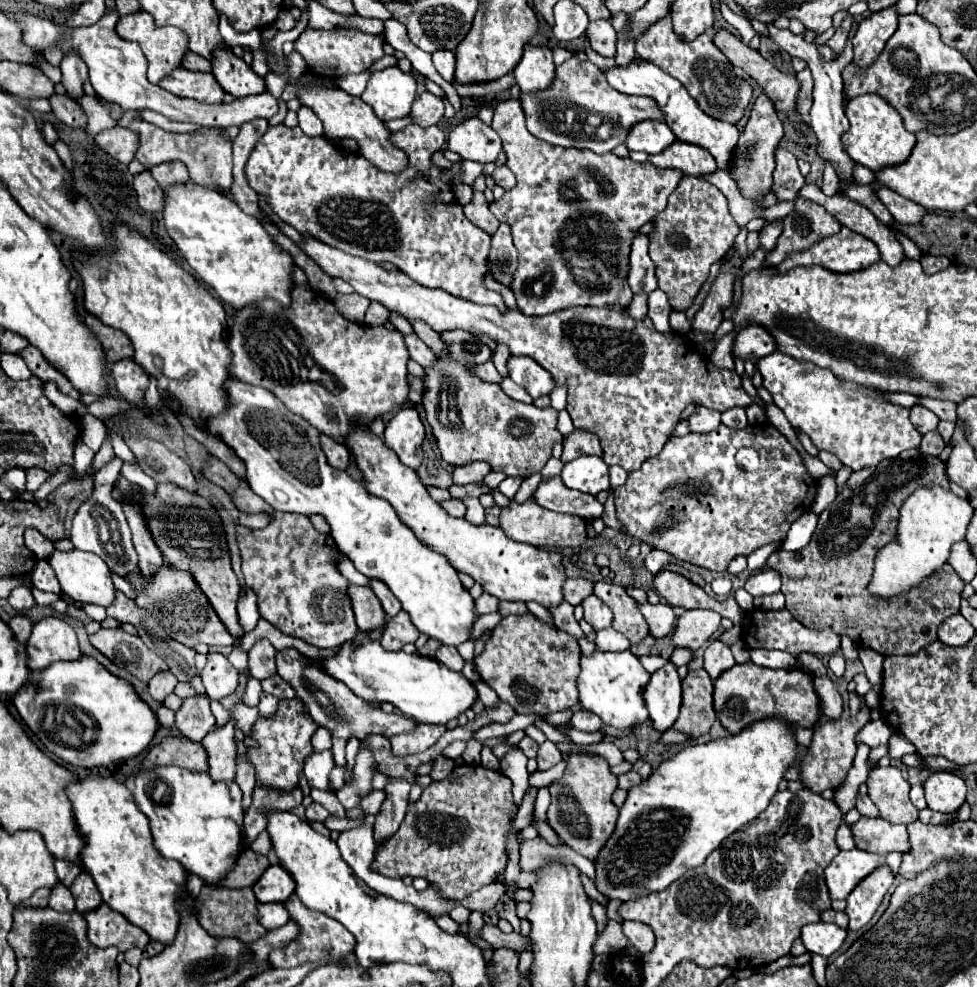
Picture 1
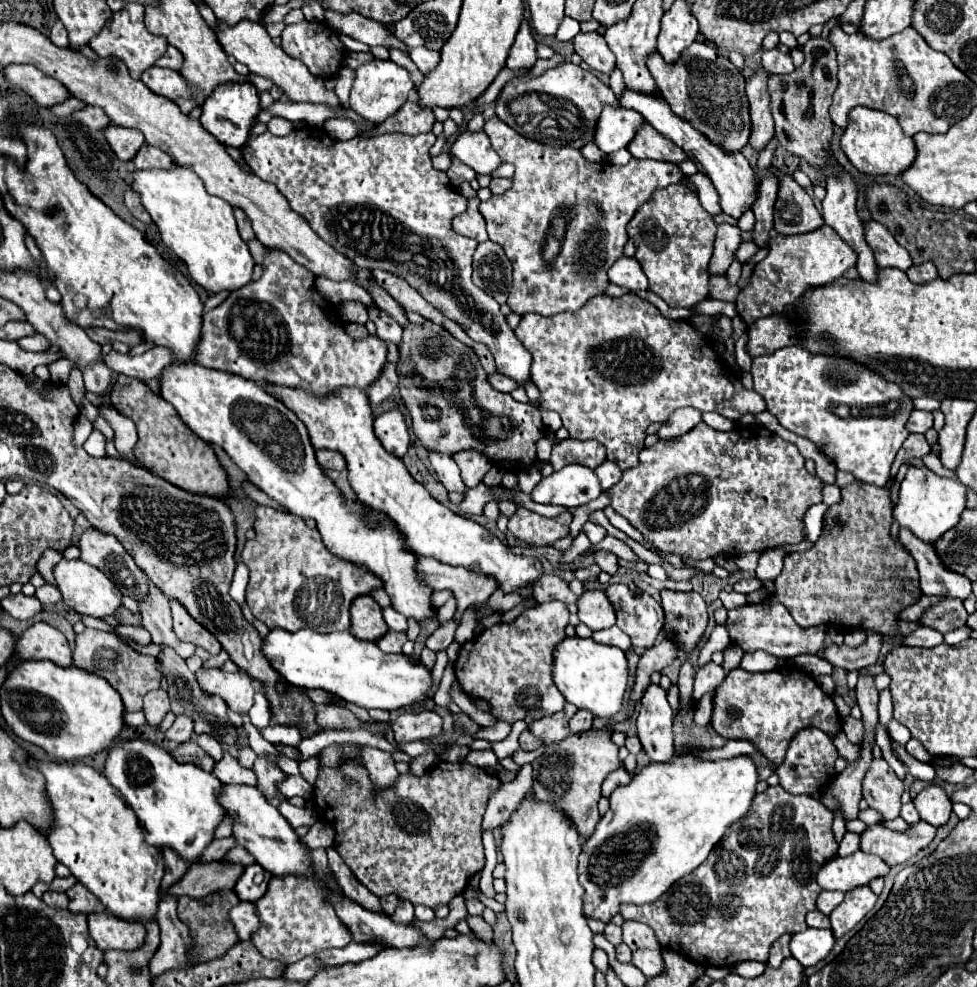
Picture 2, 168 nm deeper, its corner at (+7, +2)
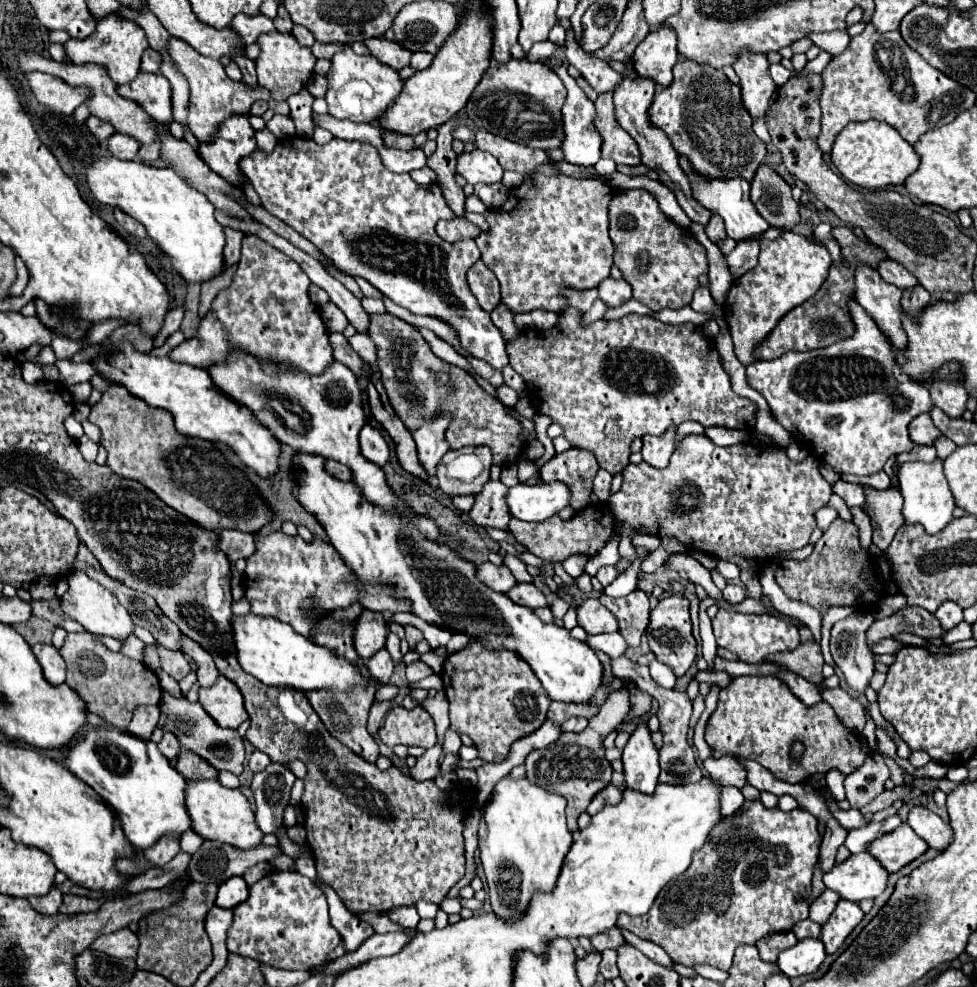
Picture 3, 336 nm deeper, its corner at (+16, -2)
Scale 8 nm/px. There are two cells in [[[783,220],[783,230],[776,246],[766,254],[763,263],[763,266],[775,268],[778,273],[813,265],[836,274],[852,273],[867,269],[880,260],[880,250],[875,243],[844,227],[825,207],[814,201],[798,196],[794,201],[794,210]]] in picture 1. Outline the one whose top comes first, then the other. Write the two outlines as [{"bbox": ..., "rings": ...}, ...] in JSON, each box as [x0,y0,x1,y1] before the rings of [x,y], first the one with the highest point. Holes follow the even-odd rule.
[{"bbox":[763,196,843,267],"rings":[[[799,196],[794,201],[794,210],[790,215],[786,215],[783,220],[783,230],[780,237],[778,237],[776,246],[764,258],[763,266],[765,267],[777,267],[787,255],[797,253],[797,251],[804,251],[825,237],[837,234],[843,227],[840,221],[837,221],[833,215],[826,211],[825,207]]]},{"bbox":[775,226,880,274],"rings":[[[843,226],[837,234],[825,237],[821,241],[818,241],[818,243],[812,245],[812,247],[787,255],[775,269],[778,273],[784,274],[799,266],[817,265],[836,274],[852,273],[867,269],[867,267],[870,267],[870,265],[873,265],[879,260],[880,250],[875,243],[870,241],[870,239],[865,239],[863,235],[856,234],[855,231],[851,231]]]}]

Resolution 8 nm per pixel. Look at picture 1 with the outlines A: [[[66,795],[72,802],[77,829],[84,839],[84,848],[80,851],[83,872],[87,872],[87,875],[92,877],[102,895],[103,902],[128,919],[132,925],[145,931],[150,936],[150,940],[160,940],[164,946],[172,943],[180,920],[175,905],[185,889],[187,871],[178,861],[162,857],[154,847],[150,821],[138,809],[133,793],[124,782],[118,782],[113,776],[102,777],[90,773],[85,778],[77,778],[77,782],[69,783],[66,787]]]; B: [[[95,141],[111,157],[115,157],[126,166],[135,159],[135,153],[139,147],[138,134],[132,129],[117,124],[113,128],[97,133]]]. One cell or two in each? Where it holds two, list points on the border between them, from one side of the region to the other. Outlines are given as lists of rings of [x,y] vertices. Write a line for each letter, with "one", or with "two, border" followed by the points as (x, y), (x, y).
A: one
B: one

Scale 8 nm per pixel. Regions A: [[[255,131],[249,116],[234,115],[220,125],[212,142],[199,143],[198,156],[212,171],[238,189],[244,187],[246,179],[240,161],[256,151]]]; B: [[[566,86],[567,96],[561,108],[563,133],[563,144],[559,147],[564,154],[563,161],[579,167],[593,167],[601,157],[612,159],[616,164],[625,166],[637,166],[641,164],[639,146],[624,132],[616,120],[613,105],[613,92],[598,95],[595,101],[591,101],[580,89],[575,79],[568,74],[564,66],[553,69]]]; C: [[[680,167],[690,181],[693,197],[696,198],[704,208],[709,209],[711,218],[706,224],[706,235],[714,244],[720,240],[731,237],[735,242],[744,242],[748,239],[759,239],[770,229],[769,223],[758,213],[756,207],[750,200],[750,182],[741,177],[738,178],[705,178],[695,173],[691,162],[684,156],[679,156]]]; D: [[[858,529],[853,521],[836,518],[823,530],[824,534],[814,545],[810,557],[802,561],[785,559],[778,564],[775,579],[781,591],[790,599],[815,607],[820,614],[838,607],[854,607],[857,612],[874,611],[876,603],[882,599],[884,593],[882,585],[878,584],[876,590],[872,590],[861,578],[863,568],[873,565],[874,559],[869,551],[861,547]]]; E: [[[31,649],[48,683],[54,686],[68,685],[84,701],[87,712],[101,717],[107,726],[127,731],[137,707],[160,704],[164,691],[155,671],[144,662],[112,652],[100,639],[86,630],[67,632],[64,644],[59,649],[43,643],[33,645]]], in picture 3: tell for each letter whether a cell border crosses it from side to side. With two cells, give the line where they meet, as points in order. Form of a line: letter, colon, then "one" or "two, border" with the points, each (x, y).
A: one
B: two, border (593, 101), (594, 118), (592, 121), (602, 141), (599, 148), (601, 156)
C: two, border (711, 214), (715, 213), (723, 221), (724, 232), (727, 235)
D: one
E: two, border (59, 649), (59, 654), (66, 665), (65, 683)

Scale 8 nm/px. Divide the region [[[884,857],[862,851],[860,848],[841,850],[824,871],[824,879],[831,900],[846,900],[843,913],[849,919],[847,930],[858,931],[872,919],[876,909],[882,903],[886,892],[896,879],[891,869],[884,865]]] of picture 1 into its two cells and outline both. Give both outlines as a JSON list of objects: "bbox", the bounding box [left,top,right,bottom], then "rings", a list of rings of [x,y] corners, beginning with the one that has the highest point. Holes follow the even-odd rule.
[{"bbox":[824,848,884,900],"rings":[[[860,848],[841,850],[824,871],[831,900],[845,900],[865,877],[884,865],[883,861],[884,857]]]},{"bbox":[843,865,896,931],"rings":[[[885,865],[877,867],[845,899],[847,906],[843,913],[849,919],[847,930],[858,931],[872,919],[896,879],[890,870]]]}]

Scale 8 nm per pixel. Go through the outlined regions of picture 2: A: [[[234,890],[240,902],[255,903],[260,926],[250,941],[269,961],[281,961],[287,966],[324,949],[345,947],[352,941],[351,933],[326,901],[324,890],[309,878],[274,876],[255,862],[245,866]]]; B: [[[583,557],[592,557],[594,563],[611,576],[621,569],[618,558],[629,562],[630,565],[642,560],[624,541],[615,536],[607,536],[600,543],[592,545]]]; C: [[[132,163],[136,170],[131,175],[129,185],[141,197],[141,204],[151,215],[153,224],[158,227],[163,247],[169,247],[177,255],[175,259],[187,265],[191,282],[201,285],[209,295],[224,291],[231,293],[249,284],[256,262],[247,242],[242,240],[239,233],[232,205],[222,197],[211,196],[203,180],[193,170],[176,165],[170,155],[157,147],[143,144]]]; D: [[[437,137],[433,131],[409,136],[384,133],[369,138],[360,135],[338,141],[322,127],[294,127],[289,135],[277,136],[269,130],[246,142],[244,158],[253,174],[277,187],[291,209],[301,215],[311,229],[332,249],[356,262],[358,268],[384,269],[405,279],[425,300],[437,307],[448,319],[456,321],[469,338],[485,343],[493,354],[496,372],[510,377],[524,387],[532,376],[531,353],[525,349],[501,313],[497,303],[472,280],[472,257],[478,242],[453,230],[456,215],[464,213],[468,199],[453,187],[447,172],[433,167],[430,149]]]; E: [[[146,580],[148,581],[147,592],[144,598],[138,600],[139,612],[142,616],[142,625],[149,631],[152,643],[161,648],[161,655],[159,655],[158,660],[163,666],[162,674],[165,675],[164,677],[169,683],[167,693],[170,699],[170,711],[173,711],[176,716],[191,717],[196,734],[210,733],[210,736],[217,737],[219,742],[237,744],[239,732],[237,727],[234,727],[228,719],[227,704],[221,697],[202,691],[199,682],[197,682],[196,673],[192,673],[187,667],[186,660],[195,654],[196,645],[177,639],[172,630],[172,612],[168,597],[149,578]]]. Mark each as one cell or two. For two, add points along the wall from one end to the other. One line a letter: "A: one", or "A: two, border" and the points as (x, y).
A: two, border (274, 876), (268, 882), (265, 892), (254, 902)
B: two, border (590, 556), (596, 550), (603, 549), (613, 552), (618, 557)
C: two, border (175, 165), (166, 169), (136, 169)
D: one
E: two, border (159, 645), (166, 644), (185, 660)

